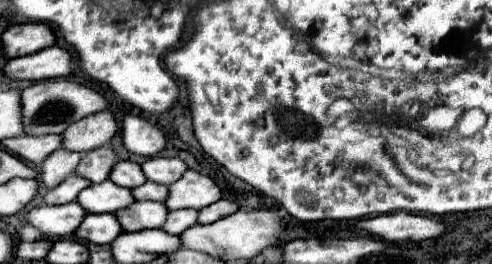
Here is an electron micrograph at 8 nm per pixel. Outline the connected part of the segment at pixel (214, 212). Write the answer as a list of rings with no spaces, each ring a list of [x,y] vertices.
[[[218,200],[214,202],[212,206],[206,206],[200,210],[200,216],[198,216],[198,224],[212,224],[224,216],[230,216],[238,210],[238,204],[236,202],[230,202],[230,200]]]

